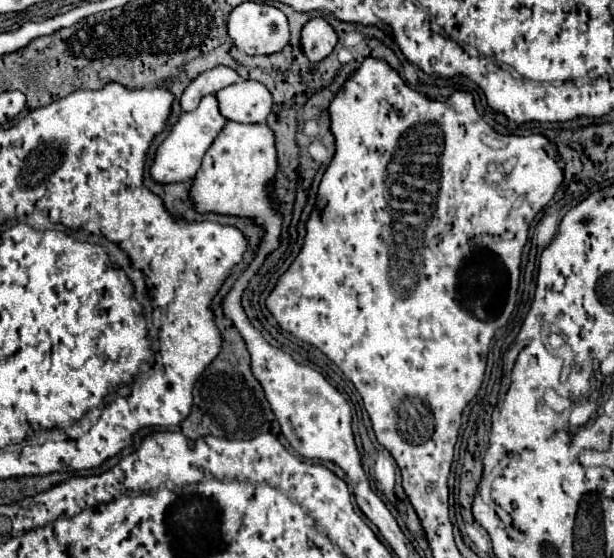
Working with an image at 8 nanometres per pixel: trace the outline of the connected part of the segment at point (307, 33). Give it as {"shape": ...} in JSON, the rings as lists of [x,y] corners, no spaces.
{"shape":[[[321,17],[311,19],[303,27],[301,47],[309,61],[313,61],[313,63],[323,61],[327,55],[331,55],[335,43],[337,43],[337,33],[325,19],[321,19]]]}

